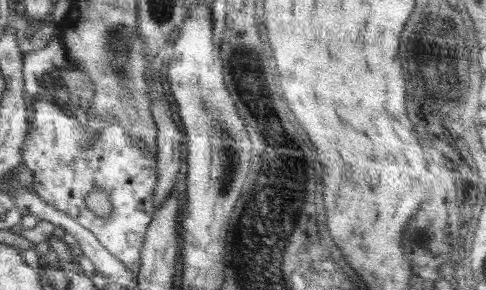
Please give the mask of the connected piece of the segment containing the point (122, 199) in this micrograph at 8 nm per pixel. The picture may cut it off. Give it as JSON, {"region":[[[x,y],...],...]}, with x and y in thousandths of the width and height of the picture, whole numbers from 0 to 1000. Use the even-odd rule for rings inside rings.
{"region":[[[82,338],[66,348],[66,372],[70,383],[56,414],[58,455],[43,524],[43,559],[49,559],[49,572],[66,593],[70,634],[66,652],[103,710],[111,707],[111,717],[152,748],[152,759],[185,793],[210,848],[263,931],[282,938],[290,914],[290,862],[298,807],[319,731],[313,679],[323,597],[321,538],[311,538],[302,517],[294,514],[290,493],[280,493],[280,483],[267,472],[267,459],[251,448],[249,434],[214,441],[202,479],[185,493],[185,476],[177,466],[181,441],[169,438],[144,372],[123,366],[111,348],[82,345]],[[189,652],[206,652],[222,666],[230,717],[218,745],[193,738],[175,707],[175,676]]]}

